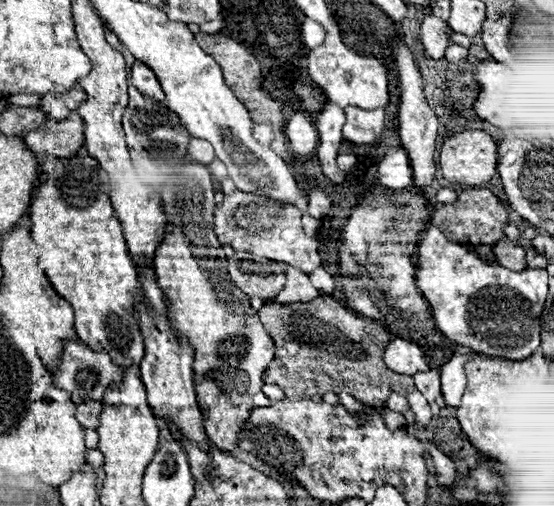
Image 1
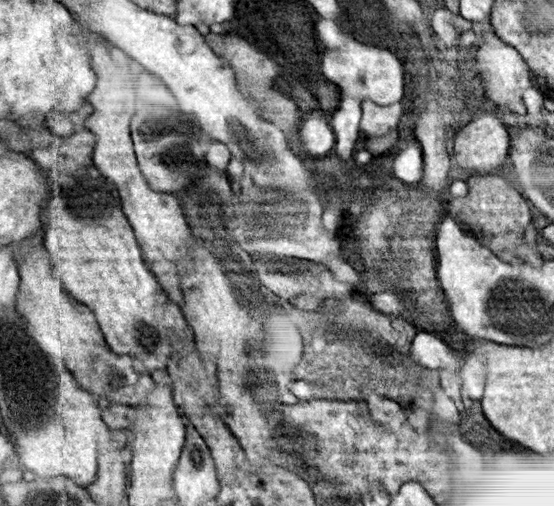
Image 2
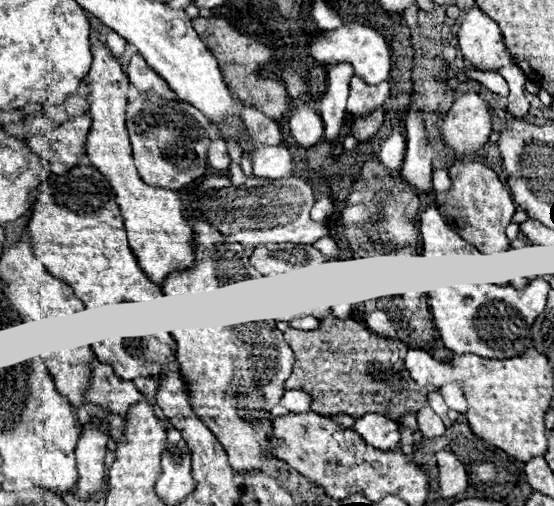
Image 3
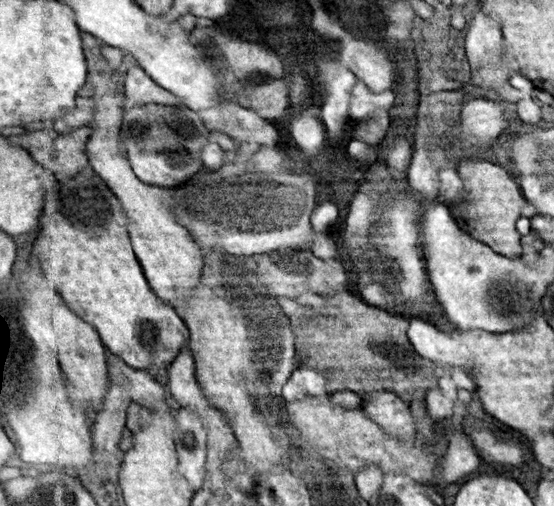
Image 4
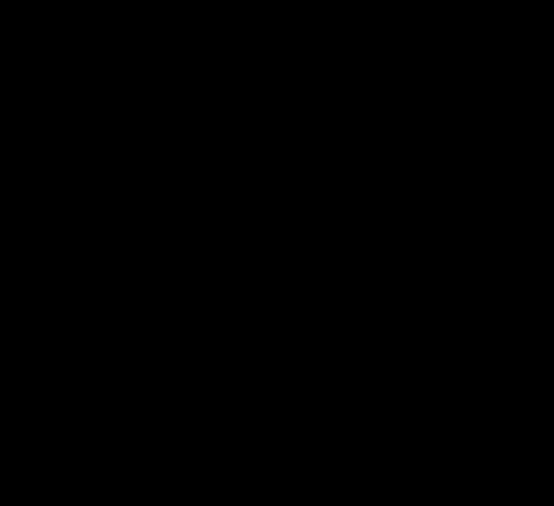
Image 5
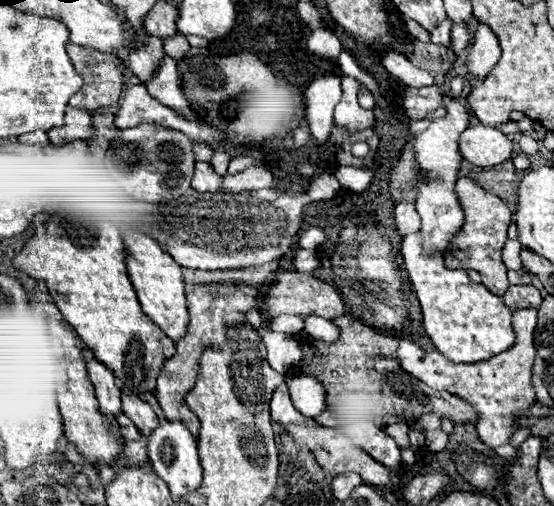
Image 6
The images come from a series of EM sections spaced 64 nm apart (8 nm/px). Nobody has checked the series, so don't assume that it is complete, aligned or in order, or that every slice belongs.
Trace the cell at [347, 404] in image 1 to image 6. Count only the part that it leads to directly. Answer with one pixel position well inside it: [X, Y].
[382, 448]

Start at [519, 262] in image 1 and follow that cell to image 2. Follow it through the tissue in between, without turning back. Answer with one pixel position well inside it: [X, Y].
[527, 252]

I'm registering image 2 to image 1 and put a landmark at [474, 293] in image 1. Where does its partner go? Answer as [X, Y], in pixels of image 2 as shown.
[491, 285]

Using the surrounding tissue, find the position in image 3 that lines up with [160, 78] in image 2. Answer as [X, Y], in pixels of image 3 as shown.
[153, 63]

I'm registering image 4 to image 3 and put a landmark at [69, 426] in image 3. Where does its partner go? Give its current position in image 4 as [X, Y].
[83, 412]

